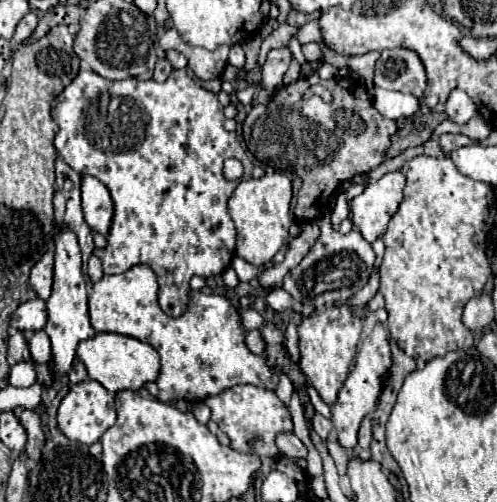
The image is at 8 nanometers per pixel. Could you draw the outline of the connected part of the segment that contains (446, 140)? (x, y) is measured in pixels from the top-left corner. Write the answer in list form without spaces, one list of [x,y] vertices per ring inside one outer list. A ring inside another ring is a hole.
[[[443,134],[441,138],[439,138],[439,144],[441,144],[441,148],[449,154],[449,152],[453,152],[453,148],[461,148],[461,146],[467,146],[467,144],[471,144],[473,140],[471,138],[467,138],[467,136],[463,136],[463,134]]]

